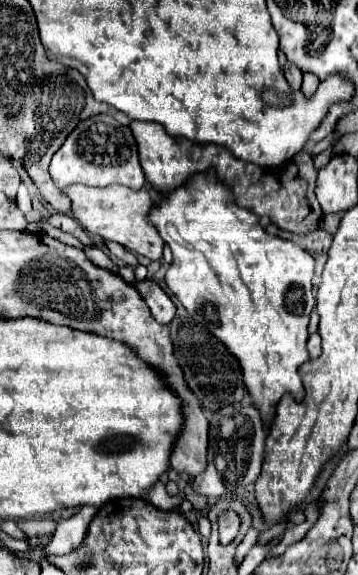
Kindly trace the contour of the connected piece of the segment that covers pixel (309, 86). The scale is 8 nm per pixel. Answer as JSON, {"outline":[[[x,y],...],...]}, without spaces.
{"outline":[[[303,74],[303,94],[305,94],[305,98],[311,98],[313,94],[315,94],[315,90],[317,90],[317,86],[319,86],[319,80],[313,76],[313,74]]]}

